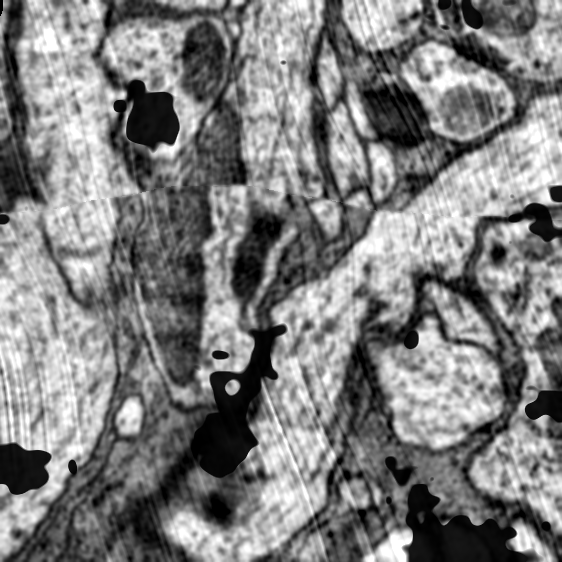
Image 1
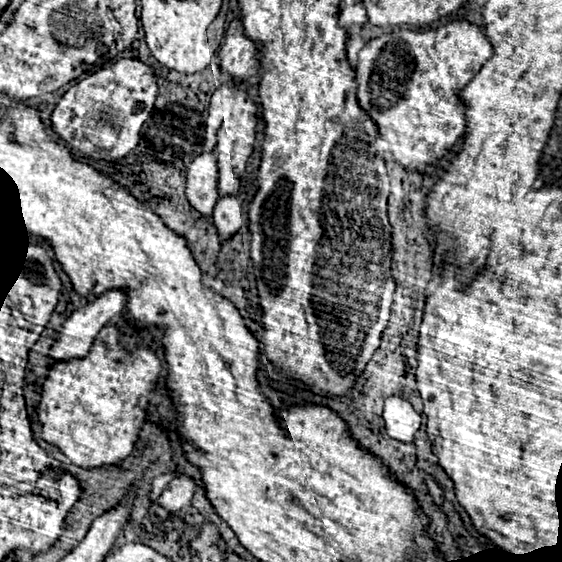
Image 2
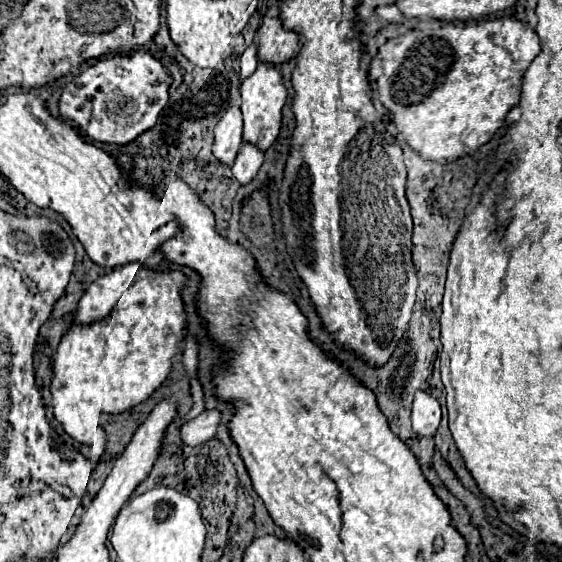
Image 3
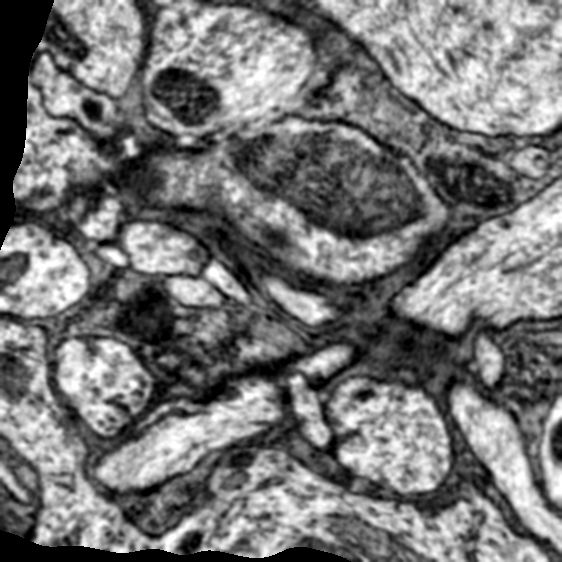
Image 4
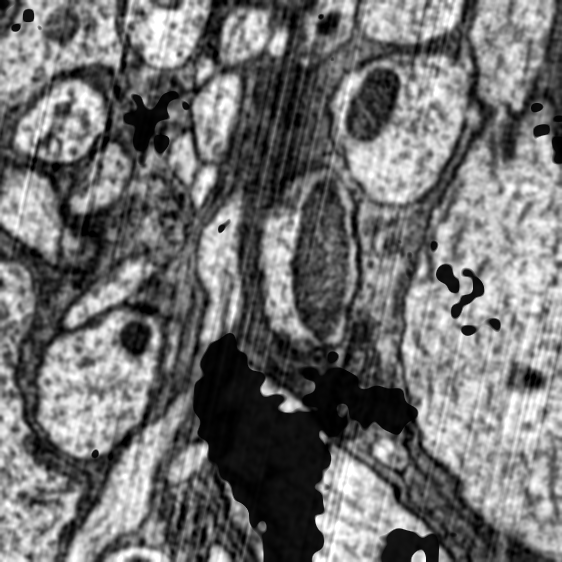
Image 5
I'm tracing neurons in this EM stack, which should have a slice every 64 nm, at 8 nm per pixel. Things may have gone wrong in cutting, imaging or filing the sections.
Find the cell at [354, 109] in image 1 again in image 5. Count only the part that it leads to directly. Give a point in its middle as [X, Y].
[206, 66]

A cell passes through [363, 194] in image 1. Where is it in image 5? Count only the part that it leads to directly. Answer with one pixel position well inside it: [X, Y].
[205, 181]

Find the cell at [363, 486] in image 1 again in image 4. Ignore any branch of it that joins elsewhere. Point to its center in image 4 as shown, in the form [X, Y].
[491, 364]

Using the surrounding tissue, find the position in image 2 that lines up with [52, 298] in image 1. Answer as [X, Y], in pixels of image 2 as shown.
[492, 304]

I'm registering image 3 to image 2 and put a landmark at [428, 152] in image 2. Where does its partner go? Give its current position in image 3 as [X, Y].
[459, 141]

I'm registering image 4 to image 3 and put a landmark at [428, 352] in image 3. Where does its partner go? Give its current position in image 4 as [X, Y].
[466, 150]

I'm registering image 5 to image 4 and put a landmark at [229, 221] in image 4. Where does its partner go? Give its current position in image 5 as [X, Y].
[261, 186]

